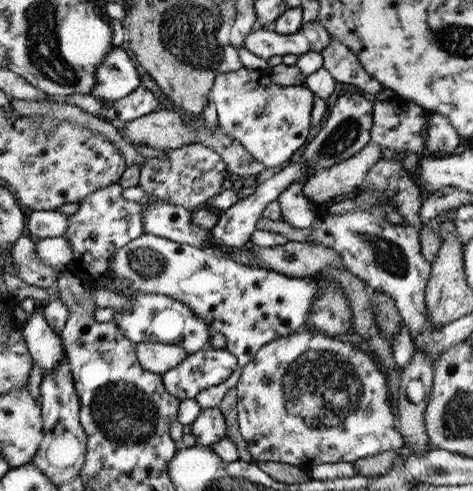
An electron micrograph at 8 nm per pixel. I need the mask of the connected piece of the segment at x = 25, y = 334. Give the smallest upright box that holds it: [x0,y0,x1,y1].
[21,311,66,376]

